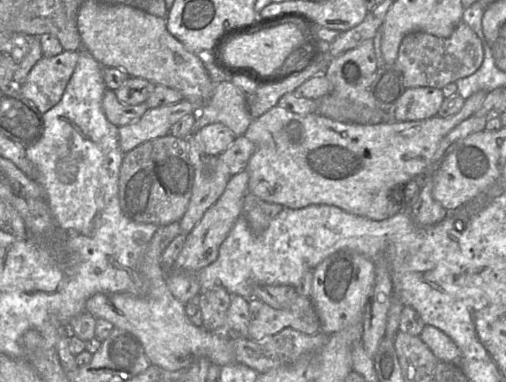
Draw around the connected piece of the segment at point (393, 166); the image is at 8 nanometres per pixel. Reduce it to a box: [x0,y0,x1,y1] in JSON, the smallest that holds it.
[243,91,485,220]

